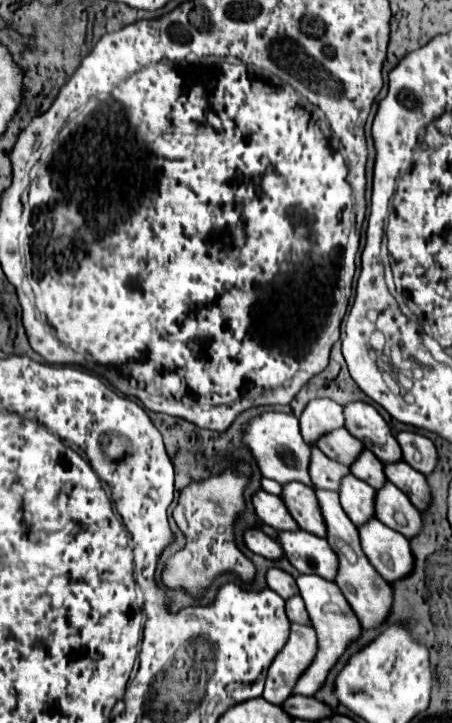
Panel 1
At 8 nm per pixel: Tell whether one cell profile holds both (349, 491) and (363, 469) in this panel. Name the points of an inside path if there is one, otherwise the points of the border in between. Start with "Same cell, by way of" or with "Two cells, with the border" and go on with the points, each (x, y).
Two cells, with the border (350, 472), (377, 490)

